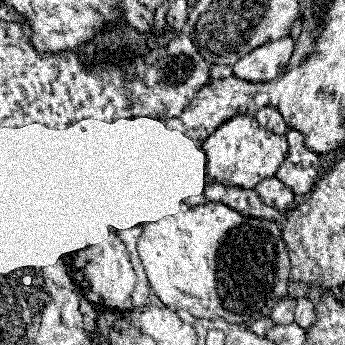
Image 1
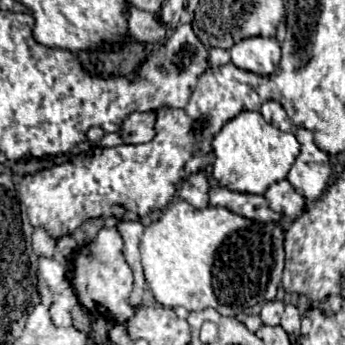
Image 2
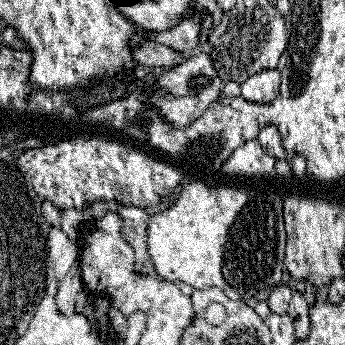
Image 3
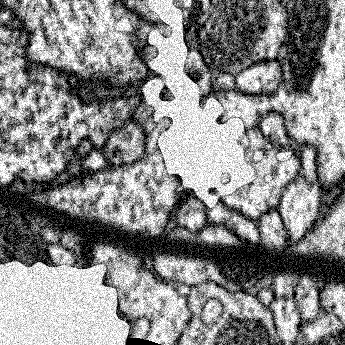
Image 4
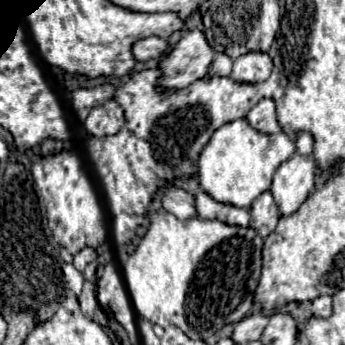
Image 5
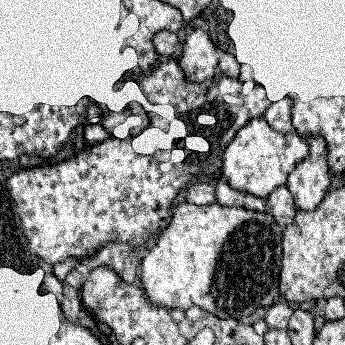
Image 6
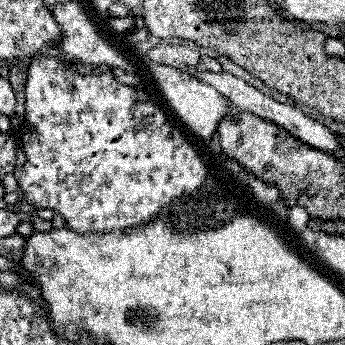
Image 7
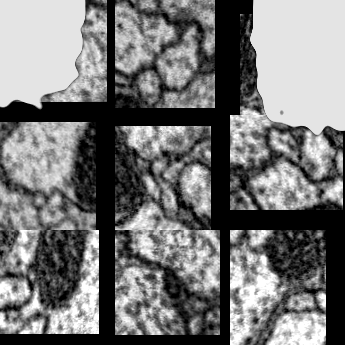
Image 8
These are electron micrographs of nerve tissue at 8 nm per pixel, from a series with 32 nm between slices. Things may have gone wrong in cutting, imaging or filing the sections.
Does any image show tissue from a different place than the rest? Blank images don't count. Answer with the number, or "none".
7

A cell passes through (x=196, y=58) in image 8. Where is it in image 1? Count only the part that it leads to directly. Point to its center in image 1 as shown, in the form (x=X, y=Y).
(x=299, y=172)

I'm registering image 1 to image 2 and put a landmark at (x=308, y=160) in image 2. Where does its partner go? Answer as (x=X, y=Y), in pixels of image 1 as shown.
(x=298, y=161)

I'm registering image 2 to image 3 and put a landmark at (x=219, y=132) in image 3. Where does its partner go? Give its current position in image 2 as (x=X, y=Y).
(x=216, y=102)

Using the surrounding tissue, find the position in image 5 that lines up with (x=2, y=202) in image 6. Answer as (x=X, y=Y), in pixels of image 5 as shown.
(x=26, y=190)

